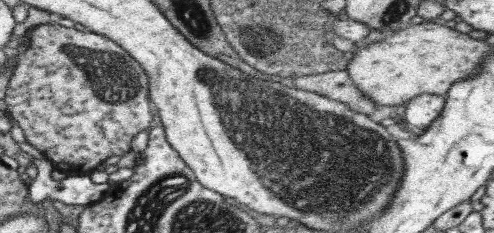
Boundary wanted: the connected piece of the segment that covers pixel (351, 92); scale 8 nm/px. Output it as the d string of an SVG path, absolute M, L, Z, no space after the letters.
M345 70L298 76L293 79L295 88L319 93L329 99L346 103L349 109L357 113L370 115L375 108L378 108L376 103L363 97L364 95L354 86Z

